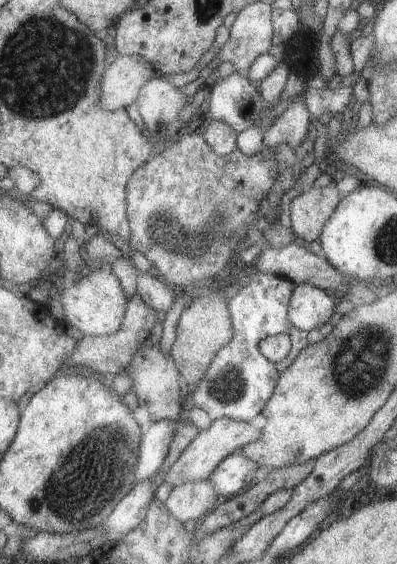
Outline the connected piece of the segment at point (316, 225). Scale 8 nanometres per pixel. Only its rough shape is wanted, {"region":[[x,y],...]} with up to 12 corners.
{"region":[[334,184],[311,187],[289,204],[290,226],[307,245],[340,199]]}

